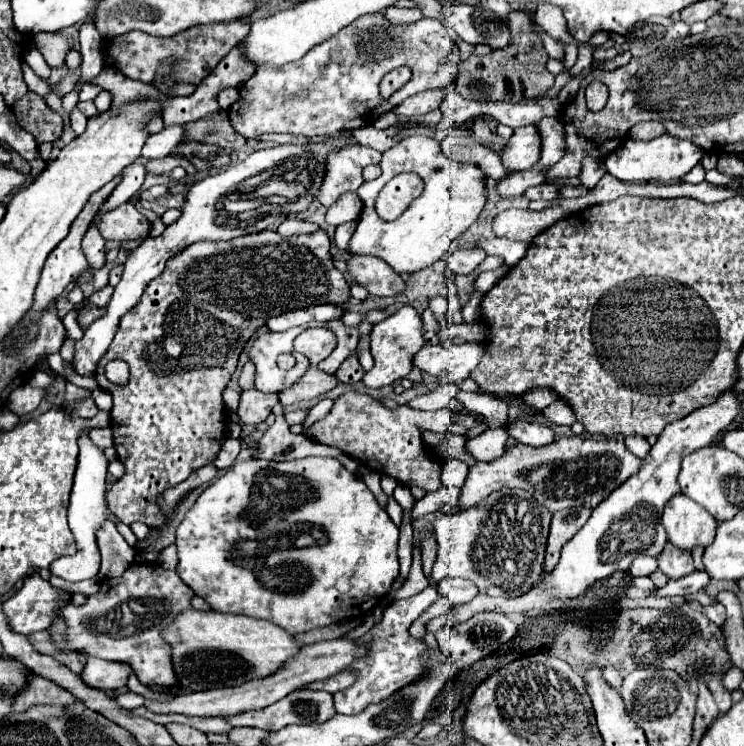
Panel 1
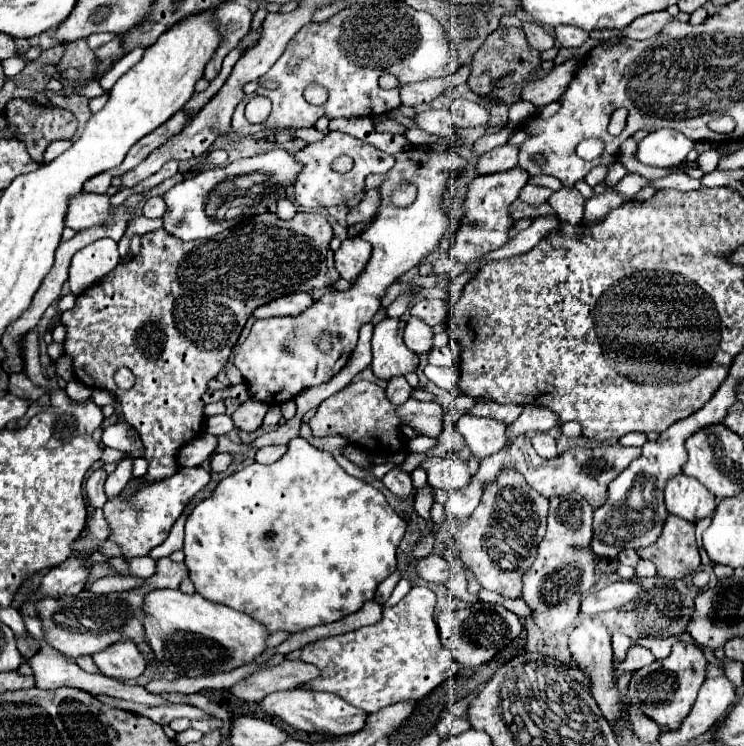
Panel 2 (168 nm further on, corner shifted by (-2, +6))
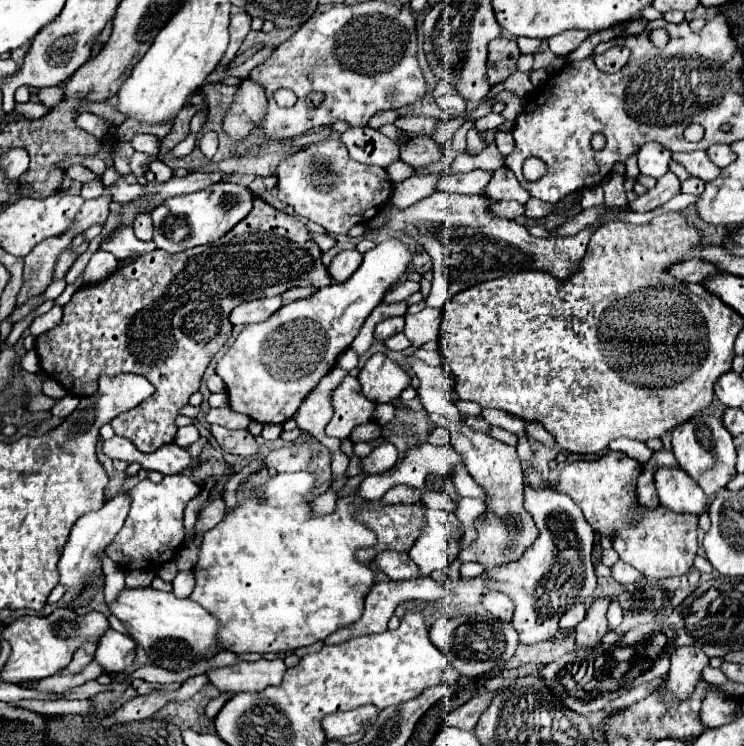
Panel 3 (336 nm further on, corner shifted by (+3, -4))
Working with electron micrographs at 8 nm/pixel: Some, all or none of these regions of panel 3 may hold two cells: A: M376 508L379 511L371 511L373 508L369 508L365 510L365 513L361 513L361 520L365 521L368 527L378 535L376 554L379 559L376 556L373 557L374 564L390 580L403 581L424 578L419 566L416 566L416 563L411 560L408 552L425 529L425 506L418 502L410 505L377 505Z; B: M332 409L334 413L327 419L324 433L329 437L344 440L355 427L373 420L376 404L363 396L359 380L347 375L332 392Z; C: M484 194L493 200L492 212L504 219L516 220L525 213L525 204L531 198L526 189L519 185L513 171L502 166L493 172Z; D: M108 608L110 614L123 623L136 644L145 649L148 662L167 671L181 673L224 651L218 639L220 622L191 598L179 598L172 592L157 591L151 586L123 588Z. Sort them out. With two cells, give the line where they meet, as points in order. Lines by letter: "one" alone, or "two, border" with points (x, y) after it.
A: two, border (377, 551), (386, 549), (408, 551)
B: one
C: two, border (494, 202), (502, 199), (514, 199), (524, 204)
D: one

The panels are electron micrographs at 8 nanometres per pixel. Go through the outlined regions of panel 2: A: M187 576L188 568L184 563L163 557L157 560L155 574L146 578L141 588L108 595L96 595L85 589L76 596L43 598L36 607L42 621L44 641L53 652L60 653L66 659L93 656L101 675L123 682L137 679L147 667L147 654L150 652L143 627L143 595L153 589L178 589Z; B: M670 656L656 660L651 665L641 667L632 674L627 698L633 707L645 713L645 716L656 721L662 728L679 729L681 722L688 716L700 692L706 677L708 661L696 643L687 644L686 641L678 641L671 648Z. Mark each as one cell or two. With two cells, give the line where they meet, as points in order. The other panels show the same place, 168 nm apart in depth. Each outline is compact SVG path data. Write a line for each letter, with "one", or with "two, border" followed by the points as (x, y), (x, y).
A: two, border (92, 655), (110, 644), (128, 638), (136, 645), (146, 659)
B: one

